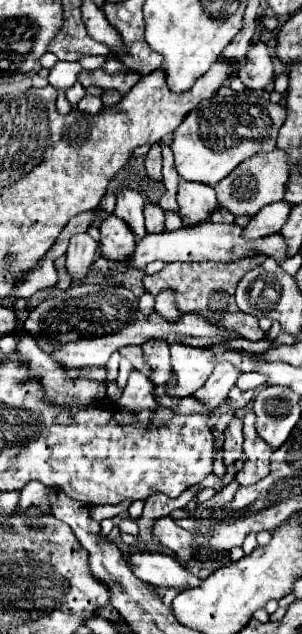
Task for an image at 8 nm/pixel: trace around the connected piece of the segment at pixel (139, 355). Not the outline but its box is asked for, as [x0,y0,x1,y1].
[126,345,152,376]

